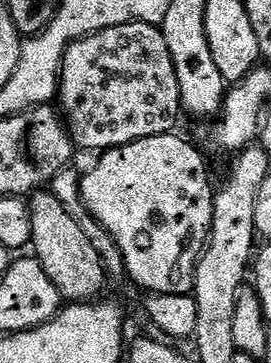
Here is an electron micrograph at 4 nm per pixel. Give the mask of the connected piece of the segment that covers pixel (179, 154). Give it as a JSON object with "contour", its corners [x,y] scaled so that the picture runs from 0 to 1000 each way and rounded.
{"contour":[[[657,366],[624,372],[579,372],[576,377],[531,377],[517,388],[487,388],[454,405],[421,405],[406,416],[373,419],[362,452],[303,482],[303,548],[317,556],[336,598],[369,614],[387,636],[428,664],[443,697],[465,722],[465,752],[476,777],[528,791],[554,813],[697,813],[716,796],[716,755],[731,738],[731,719],[775,664],[782,631],[782,598],[790,595],[790,529],[793,507],[775,507],[775,471],[760,463],[760,438],[686,383],[668,383]]]}

